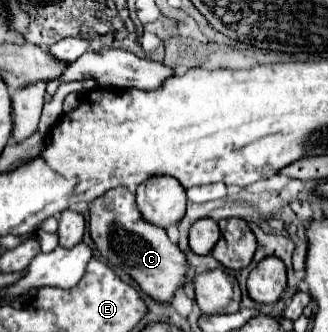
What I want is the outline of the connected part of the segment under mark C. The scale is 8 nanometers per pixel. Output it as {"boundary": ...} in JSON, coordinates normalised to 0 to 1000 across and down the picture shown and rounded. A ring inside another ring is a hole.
{"boundary":[[[335,569],[323,593],[274,611],[274,714],[329,798],[390,822],[463,907],[512,913],[567,858],[573,792],[561,762],[512,720],[500,690],[427,654],[415,587],[396,569]]]}

